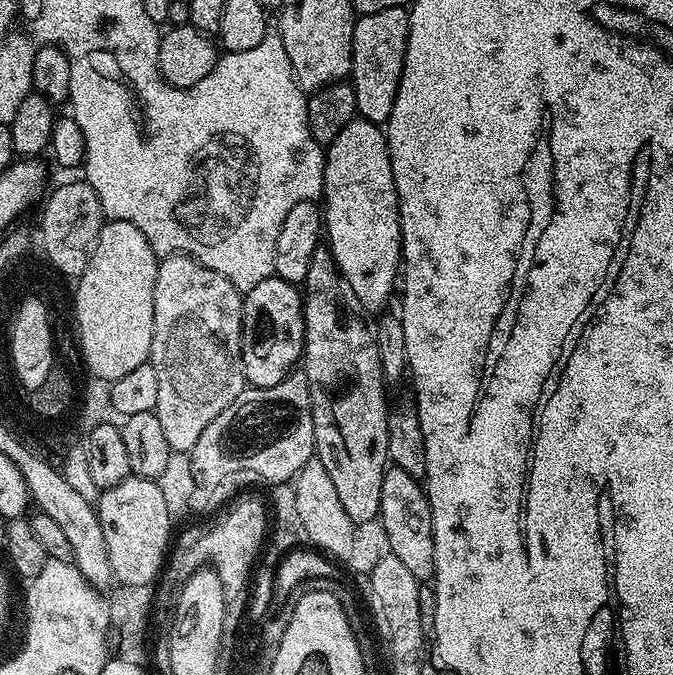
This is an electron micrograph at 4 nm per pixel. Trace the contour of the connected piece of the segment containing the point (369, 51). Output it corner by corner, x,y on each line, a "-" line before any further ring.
407,7
378,10
378,14
360,16
352,27
350,83
354,90
359,119
381,126
387,125
390,110
394,110
394,98
398,94
400,75
404,69
408,14

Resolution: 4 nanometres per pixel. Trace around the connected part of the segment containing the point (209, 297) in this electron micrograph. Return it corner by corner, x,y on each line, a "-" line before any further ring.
177,253
174,256
165,257
157,265
156,277
154,278
154,334
152,335
152,355
150,357
154,371
158,373
158,402
154,411
158,422
162,422
162,431
165,432
166,442
170,442
173,453
191,453
192,448
198,442
198,438
202,438
202,430
206,430
206,426
210,426
210,422
214,422
214,418
218,418
218,414
222,414
222,410
226,410
226,406
230,406
230,402
234,402
234,398
238,398
238,394
244,392
246,381
242,358
240,357
243,313
244,298
240,291
229,280
222,278
222,274
202,266
191,256
183,256

